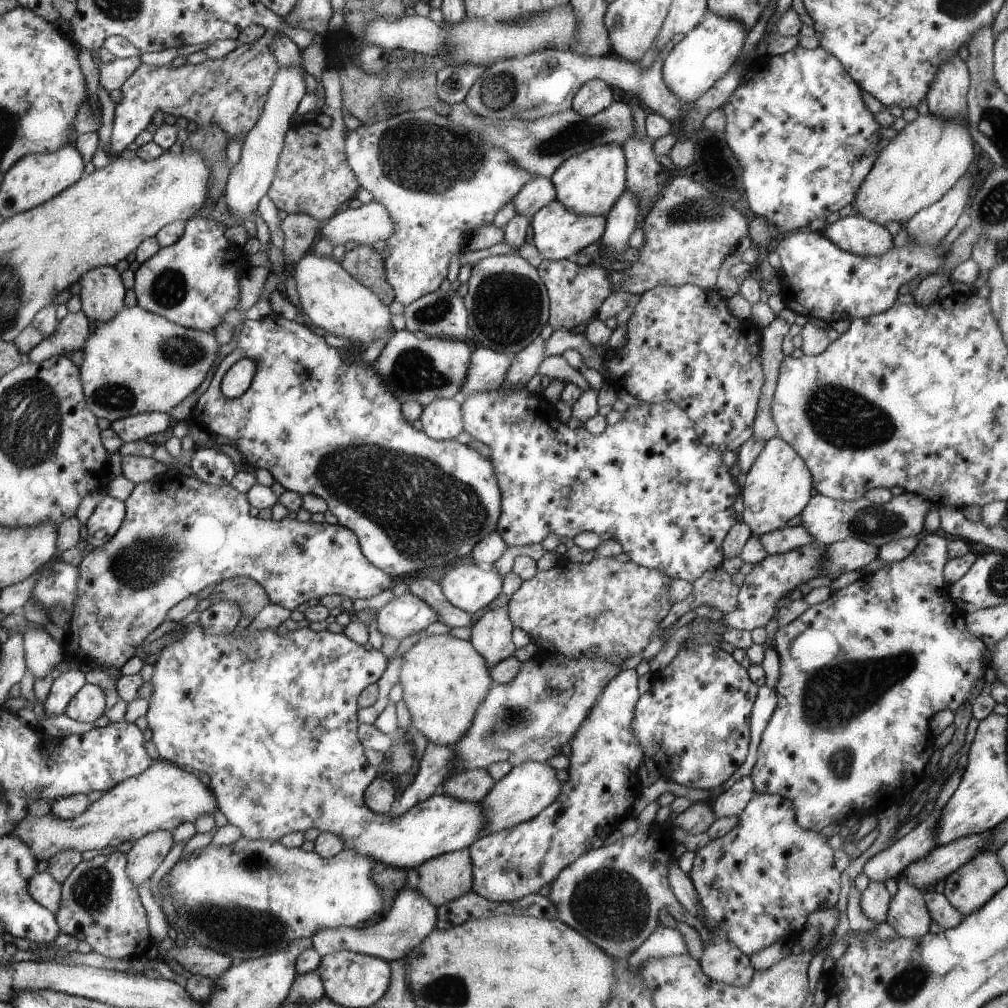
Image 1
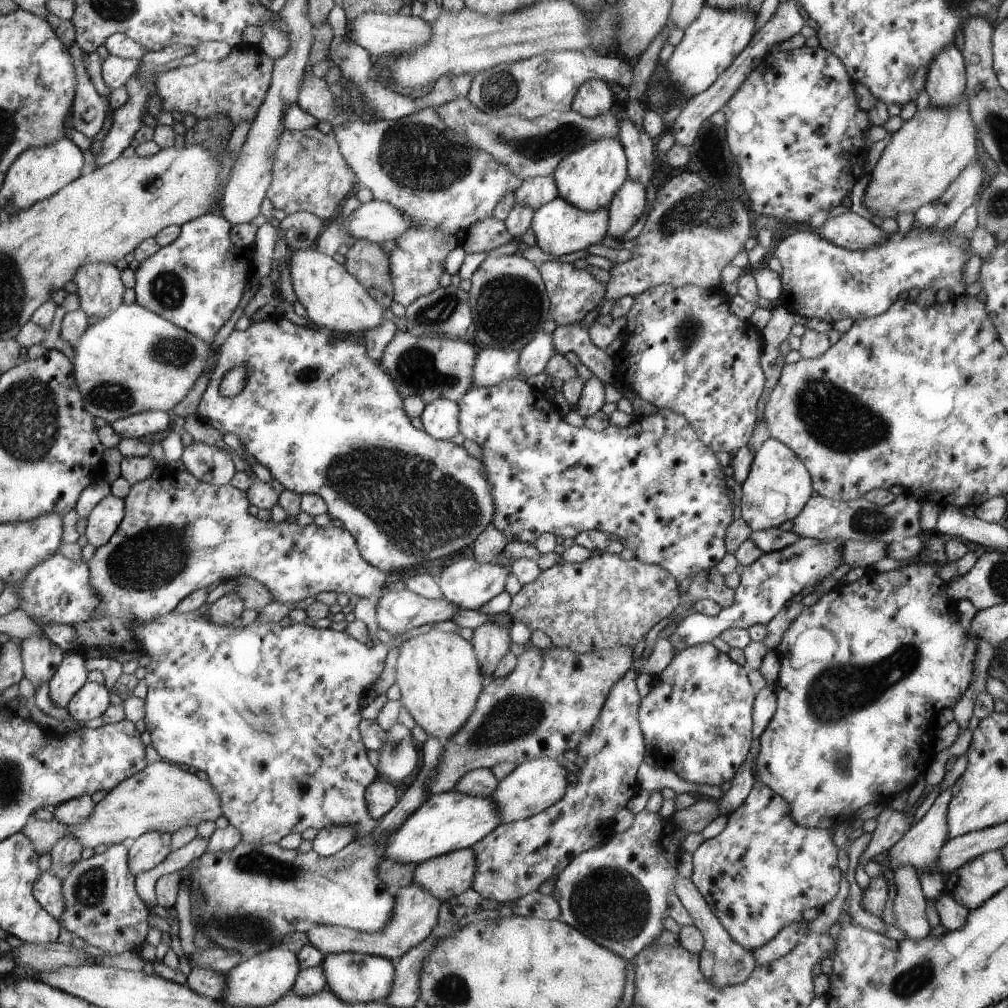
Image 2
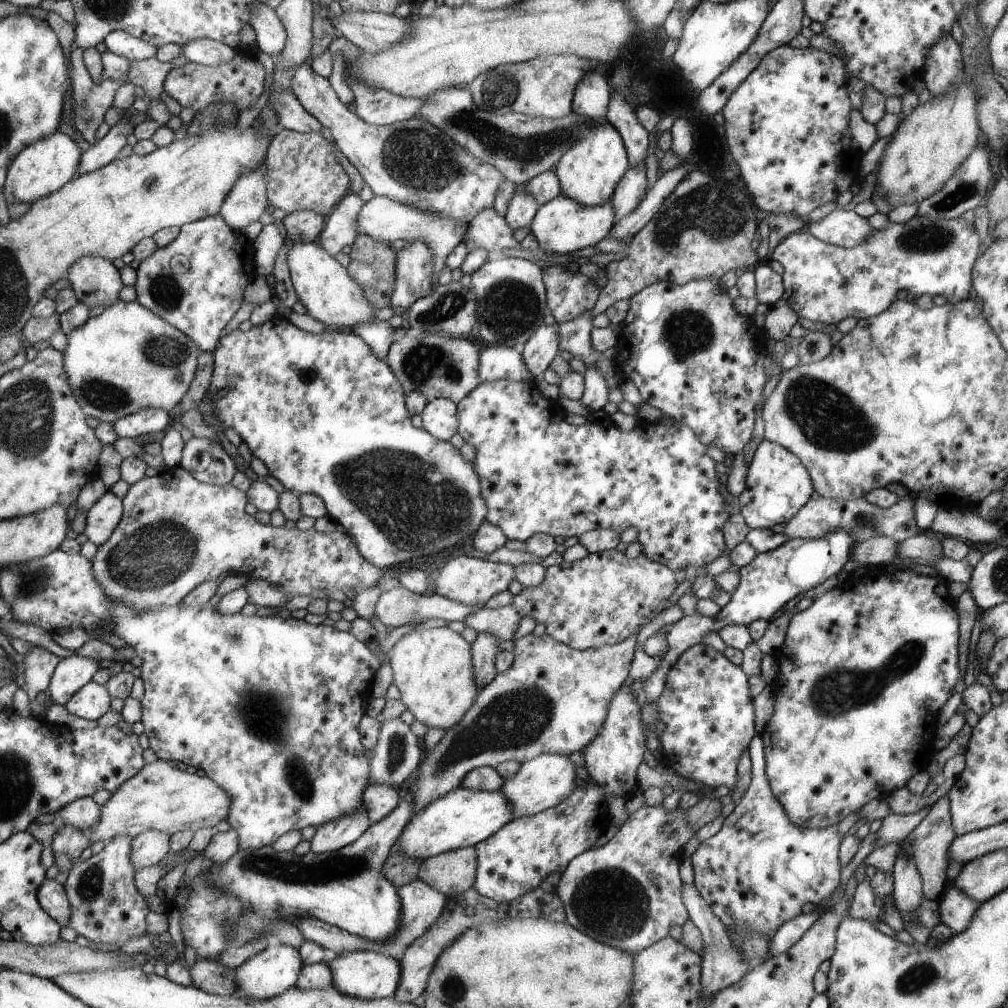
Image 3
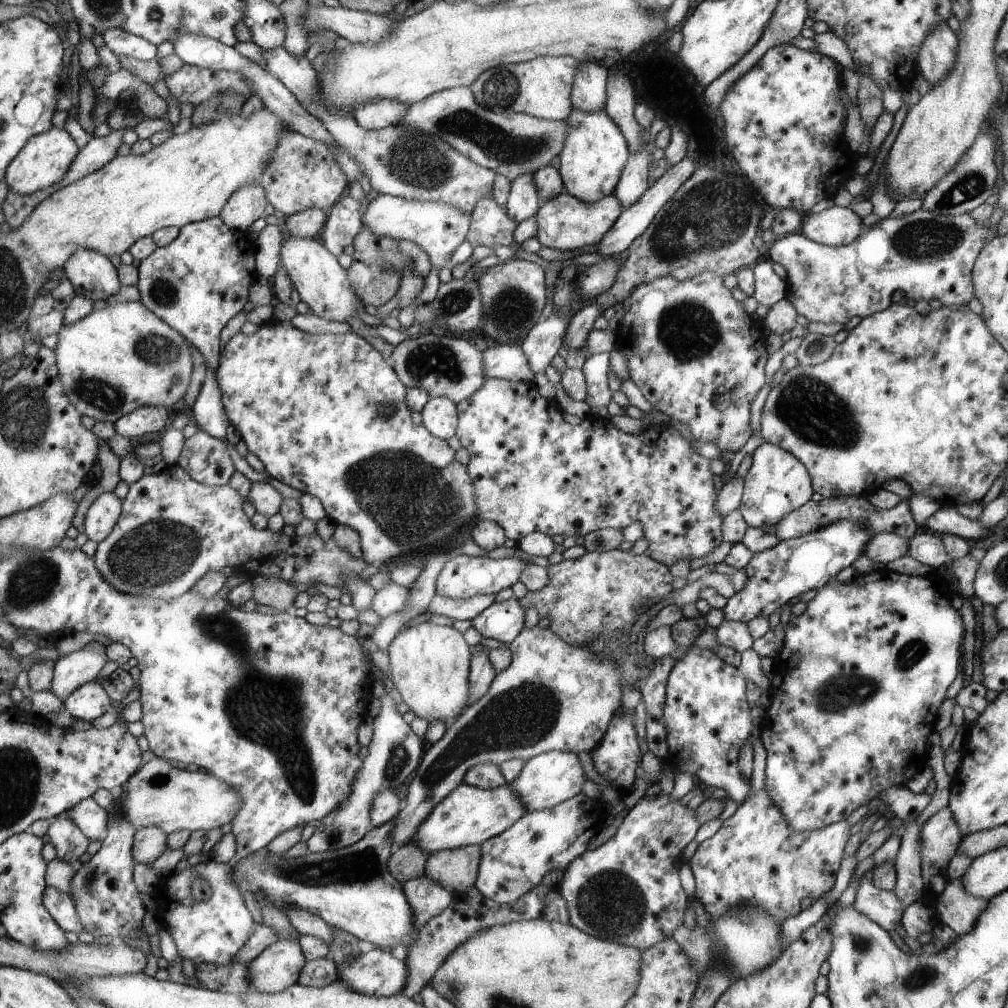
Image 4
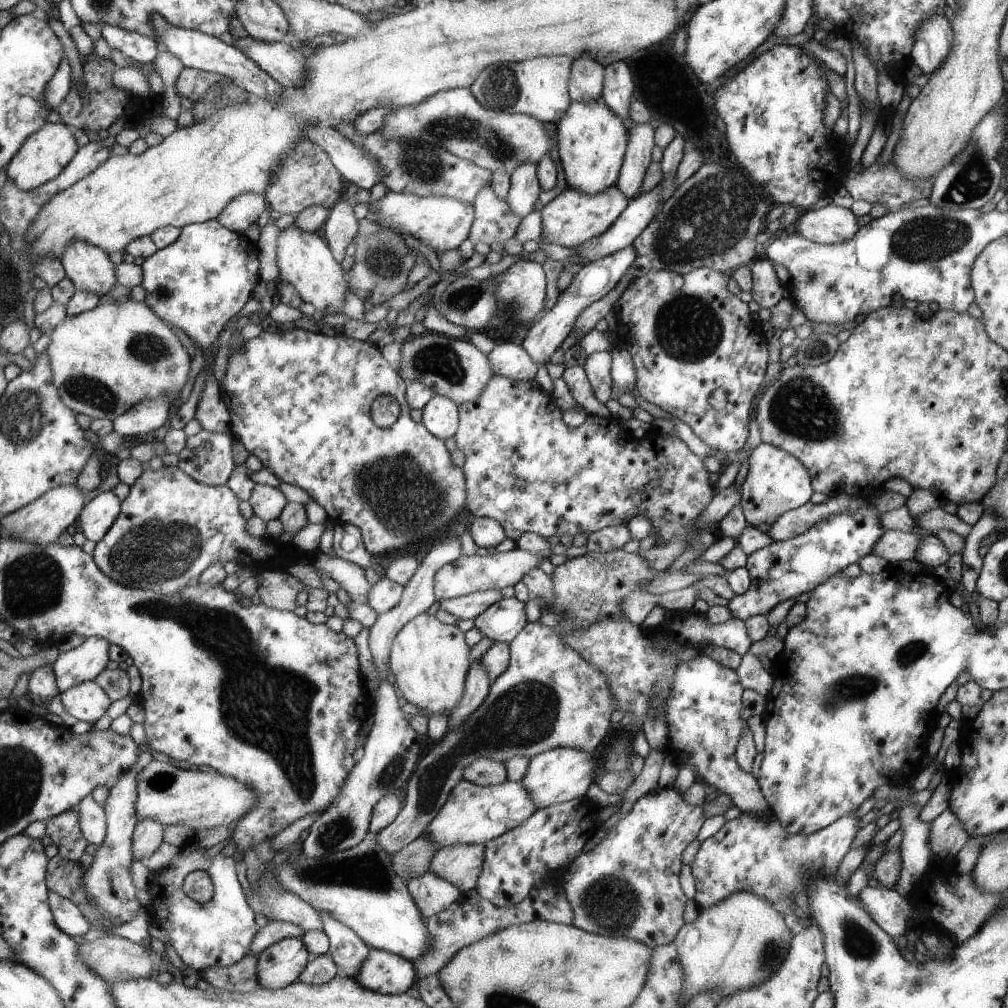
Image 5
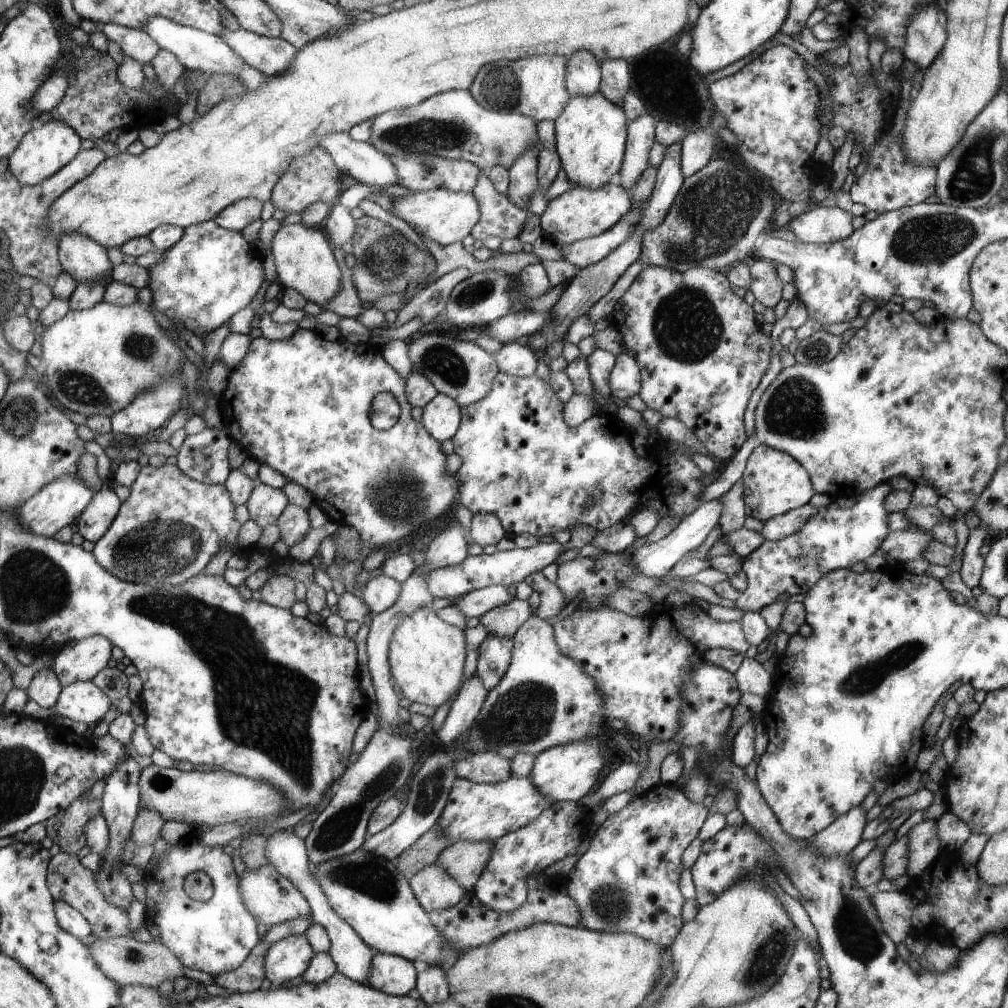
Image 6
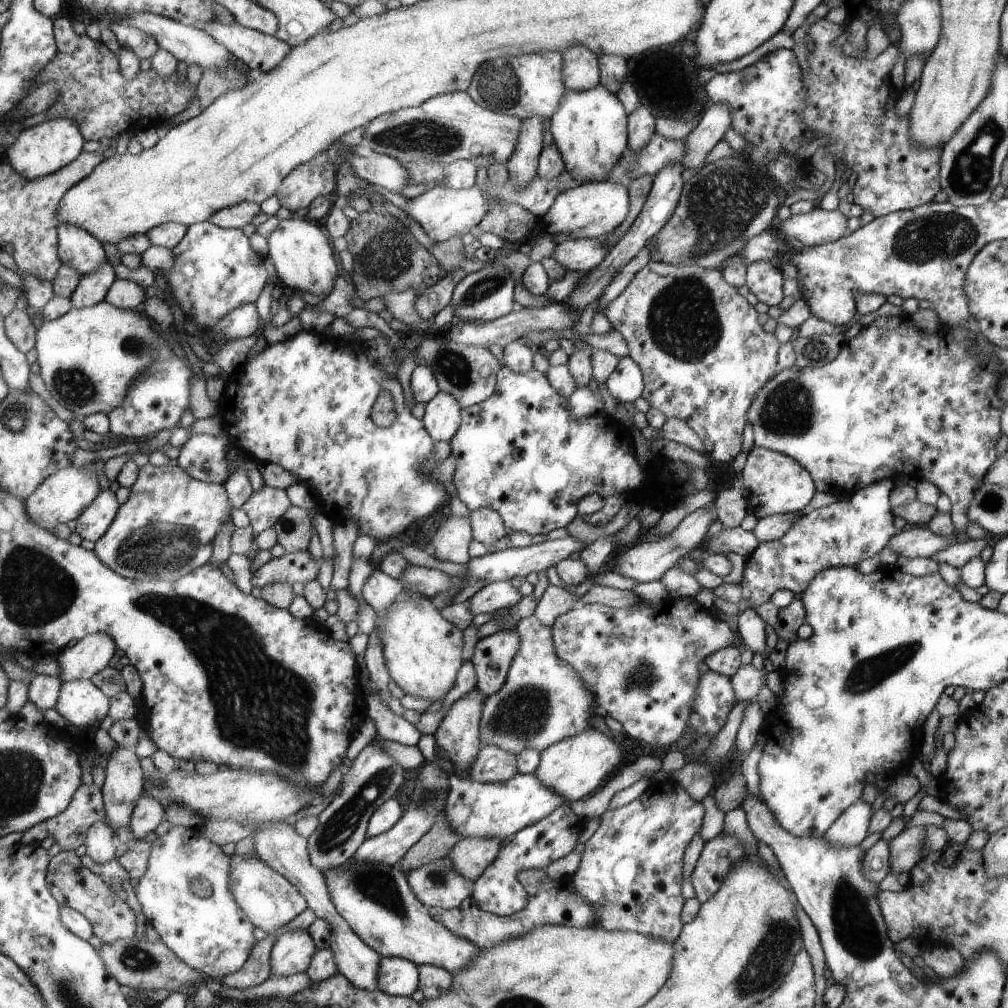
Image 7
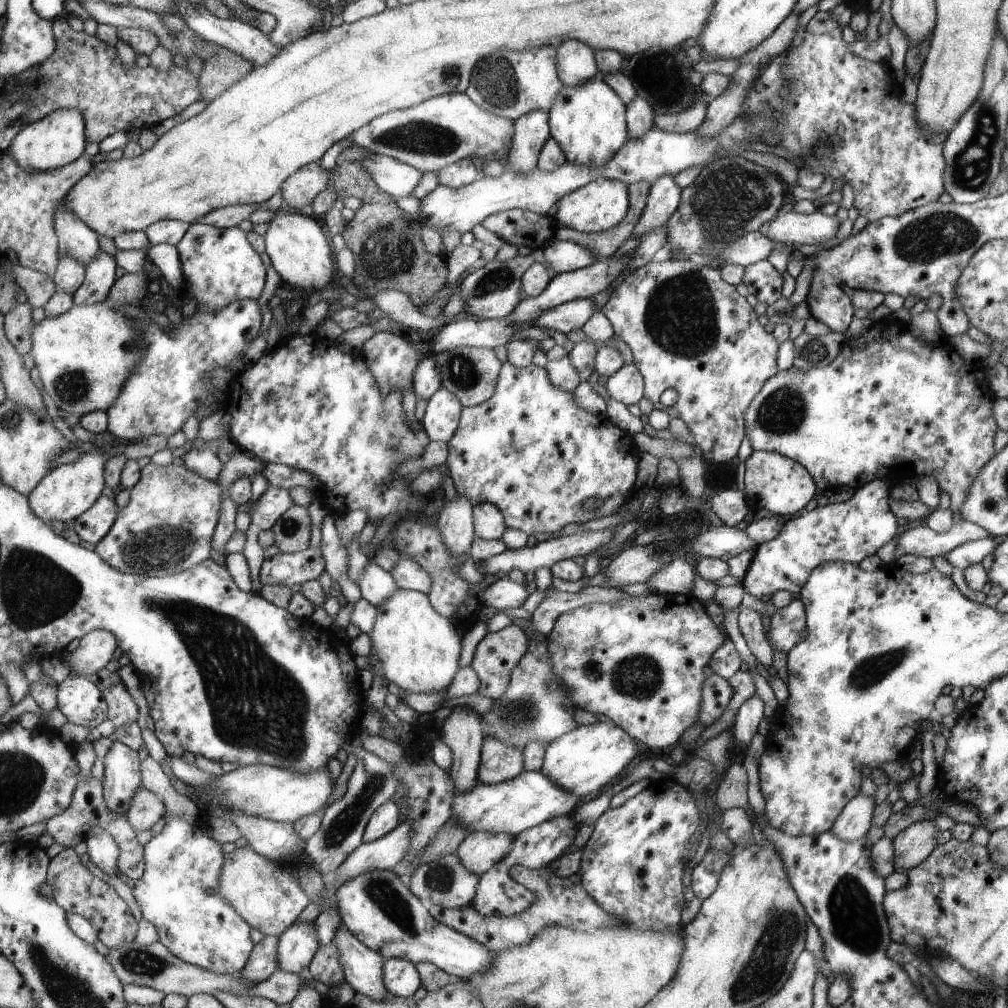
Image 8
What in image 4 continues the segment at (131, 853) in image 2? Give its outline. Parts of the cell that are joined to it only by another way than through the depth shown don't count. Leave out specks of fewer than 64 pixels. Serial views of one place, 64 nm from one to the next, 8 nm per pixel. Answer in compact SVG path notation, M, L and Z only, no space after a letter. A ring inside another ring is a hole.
M155 826L138 828L132 837L133 862L149 866L167 848L167 836Z

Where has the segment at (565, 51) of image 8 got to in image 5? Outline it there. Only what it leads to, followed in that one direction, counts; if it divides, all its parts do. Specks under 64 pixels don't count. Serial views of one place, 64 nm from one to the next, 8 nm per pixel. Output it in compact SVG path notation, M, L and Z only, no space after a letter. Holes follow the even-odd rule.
M583 52L579 58L572 59L571 76L568 78L568 93L571 101L595 102L601 100L601 93L604 90L604 68L596 59Z

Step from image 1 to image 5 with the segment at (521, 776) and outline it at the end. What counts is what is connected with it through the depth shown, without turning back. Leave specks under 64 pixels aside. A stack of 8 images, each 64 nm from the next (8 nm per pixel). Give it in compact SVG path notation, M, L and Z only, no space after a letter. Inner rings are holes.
M552 748L530 758L527 772L520 781L527 787L538 807L546 807L585 795L593 776L593 760L587 753L575 748Z

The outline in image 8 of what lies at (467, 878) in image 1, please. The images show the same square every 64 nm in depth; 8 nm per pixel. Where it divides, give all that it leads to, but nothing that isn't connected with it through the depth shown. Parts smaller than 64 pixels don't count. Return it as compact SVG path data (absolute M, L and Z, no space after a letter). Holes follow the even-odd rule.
M472 831L455 853L468 872L481 876L508 854L514 840L512 835L506 833Z

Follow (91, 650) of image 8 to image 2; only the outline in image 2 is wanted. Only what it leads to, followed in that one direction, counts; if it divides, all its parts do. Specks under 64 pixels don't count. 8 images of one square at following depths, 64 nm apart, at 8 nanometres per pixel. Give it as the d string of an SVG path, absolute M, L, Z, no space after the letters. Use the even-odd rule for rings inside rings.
M80 652L67 654L57 674L49 682L49 697L52 703L57 708L67 709L71 699L89 681L89 674L87 659Z

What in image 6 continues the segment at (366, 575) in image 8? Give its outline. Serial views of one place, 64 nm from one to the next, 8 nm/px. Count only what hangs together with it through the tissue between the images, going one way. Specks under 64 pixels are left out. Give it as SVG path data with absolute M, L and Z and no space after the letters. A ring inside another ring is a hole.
M385 575L371 577L365 582L362 592L362 601L367 604L373 615L389 608L398 597L402 583L387 578Z

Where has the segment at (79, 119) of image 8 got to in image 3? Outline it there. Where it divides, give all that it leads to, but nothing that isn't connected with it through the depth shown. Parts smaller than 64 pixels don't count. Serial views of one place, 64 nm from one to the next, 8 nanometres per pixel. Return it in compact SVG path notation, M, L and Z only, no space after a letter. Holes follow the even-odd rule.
M57 131L49 138L33 142L21 154L17 155L16 160L9 167L6 183L2 190L5 201L8 205L16 202L33 204L40 198L57 192L69 181L77 178L77 173L80 172L81 156L83 156L81 146L71 136L67 136L63 132Z

